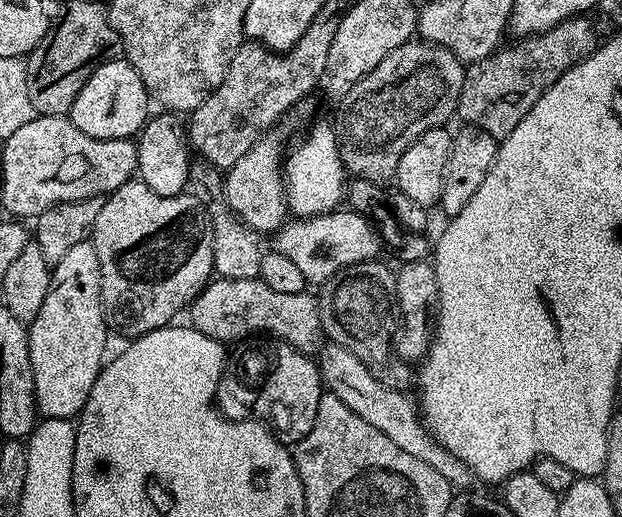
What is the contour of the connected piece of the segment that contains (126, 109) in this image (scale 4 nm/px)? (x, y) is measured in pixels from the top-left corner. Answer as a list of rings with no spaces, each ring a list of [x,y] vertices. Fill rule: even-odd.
[[[123,58],[106,60],[90,74],[90,78],[78,90],[70,118],[82,134],[99,140],[127,140],[135,137],[150,119],[150,97],[138,70]]]

